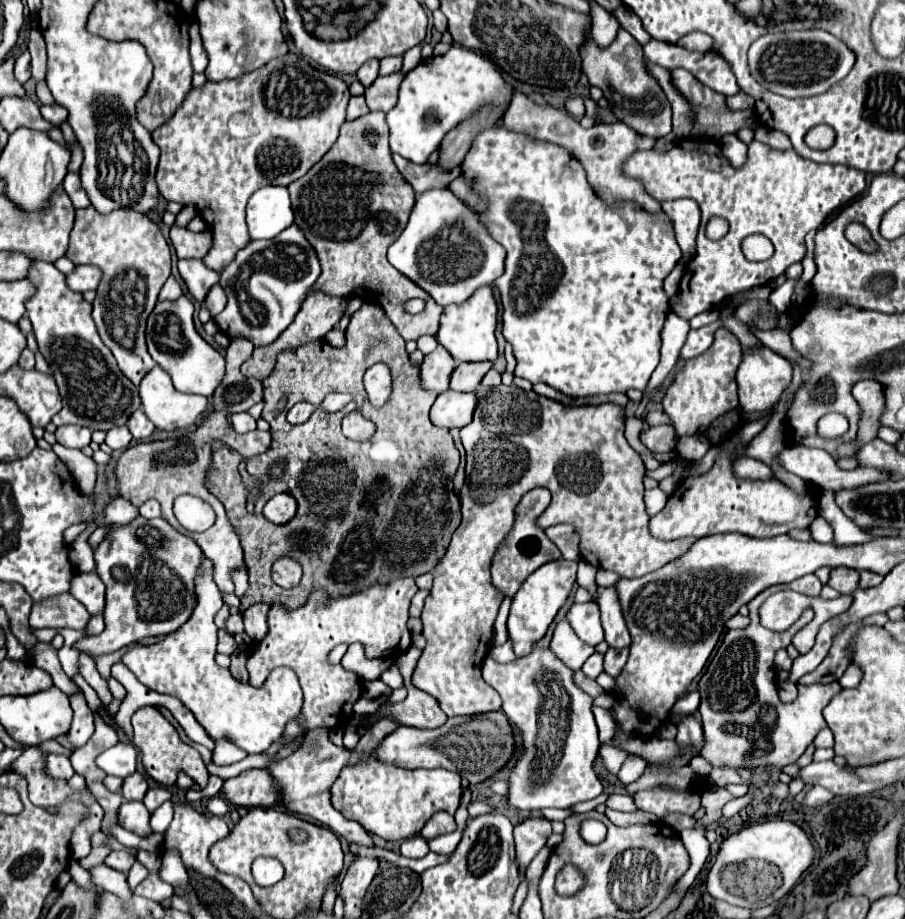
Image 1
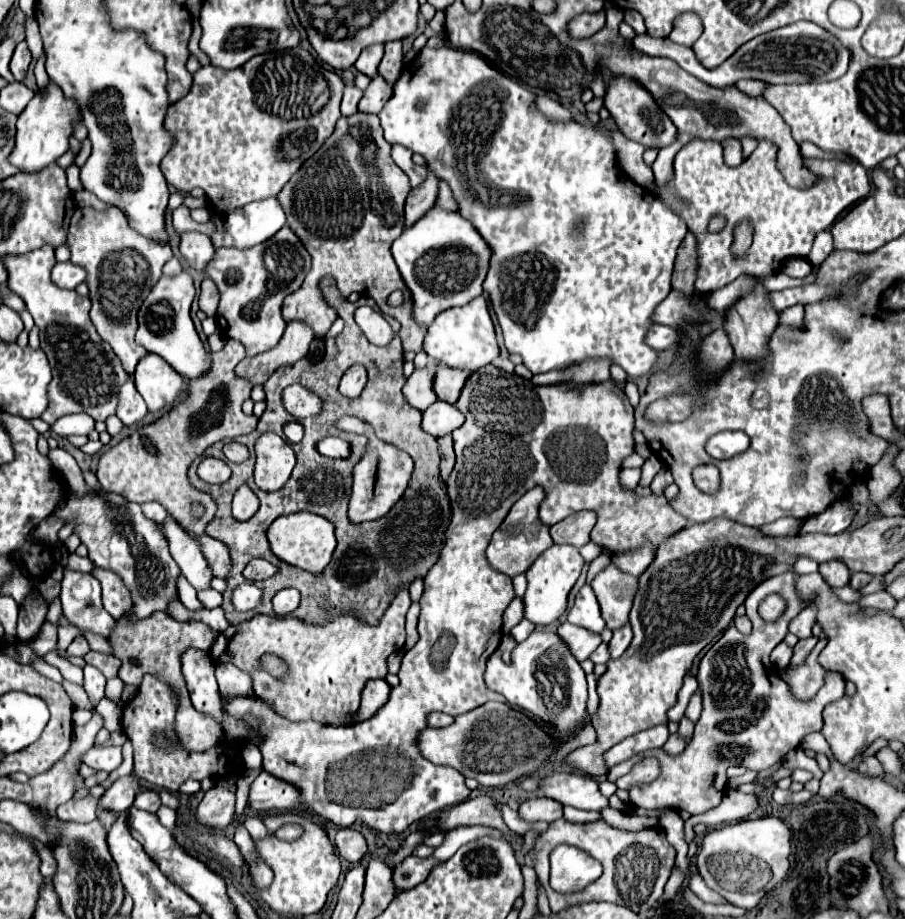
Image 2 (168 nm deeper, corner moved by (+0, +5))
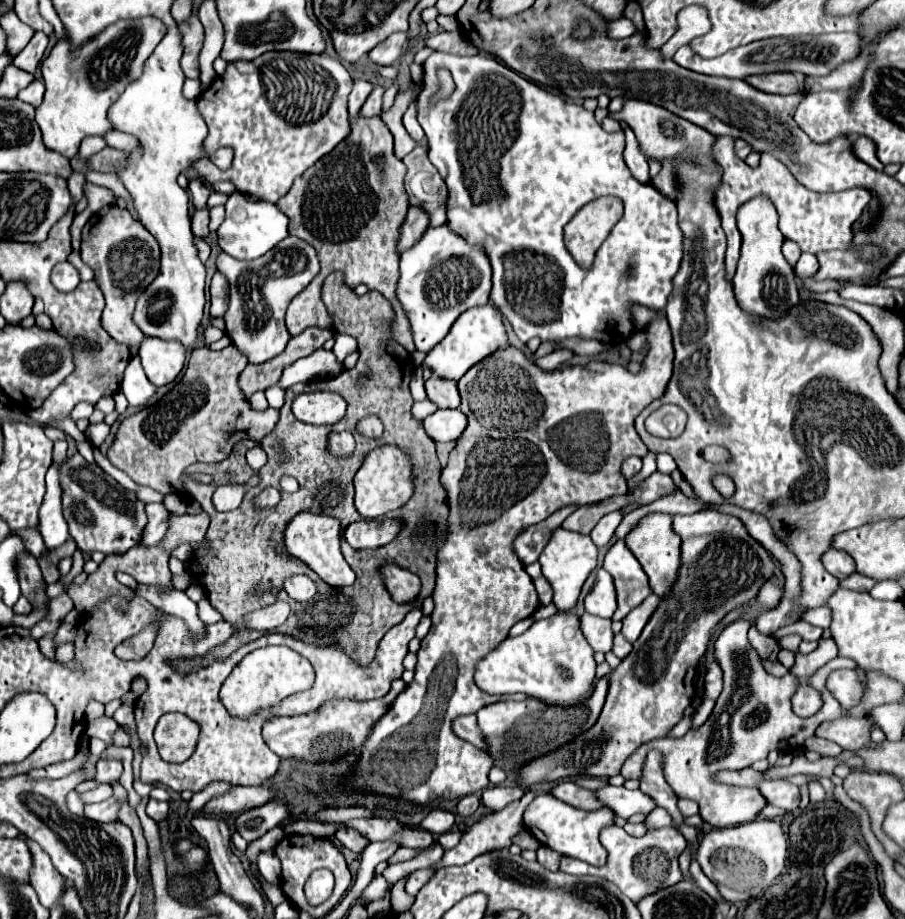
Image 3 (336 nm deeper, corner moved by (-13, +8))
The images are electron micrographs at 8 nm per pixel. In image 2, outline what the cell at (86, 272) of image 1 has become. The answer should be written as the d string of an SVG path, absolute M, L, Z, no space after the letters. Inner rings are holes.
M56 263L52 269L52 281L62 289L76 289L76 285L86 281L86 269L76 267L74 263Z

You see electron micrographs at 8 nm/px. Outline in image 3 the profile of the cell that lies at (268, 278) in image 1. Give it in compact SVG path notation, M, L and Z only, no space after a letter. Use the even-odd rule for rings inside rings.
M287 236L287 240L283 240L279 248L267 252L263 260L235 260L221 252L217 258L217 270L223 272L231 284L231 304L223 316L231 344L247 356L249 364L263 364L279 356L291 338L285 328L285 310L319 272L315 250L301 238Z

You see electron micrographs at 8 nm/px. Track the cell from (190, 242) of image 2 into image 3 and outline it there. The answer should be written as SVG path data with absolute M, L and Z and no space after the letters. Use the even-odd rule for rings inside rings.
M209 206L193 212L193 234L199 238L209 236Z

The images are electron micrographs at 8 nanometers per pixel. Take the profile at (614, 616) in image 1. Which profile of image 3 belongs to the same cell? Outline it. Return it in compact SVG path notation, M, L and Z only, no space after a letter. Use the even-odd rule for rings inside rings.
M617 540L609 552L605 554L603 568L613 576L615 588L617 588L617 610L613 614L613 620L623 620L629 610L639 606L651 592L647 574L643 572L637 558L629 552L627 544L623 540Z

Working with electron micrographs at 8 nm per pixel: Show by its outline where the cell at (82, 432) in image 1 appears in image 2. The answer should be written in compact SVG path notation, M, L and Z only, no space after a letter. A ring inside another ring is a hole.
M74 413L74 415L60 417L52 425L52 433L58 437L88 435L90 431L94 431L94 419L90 419L90 415L86 415L86 413Z

